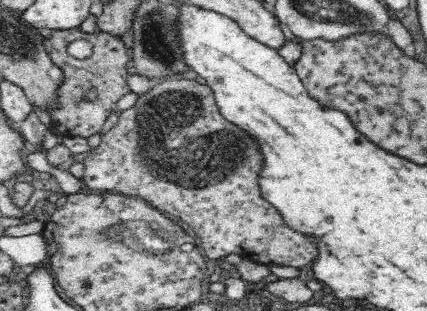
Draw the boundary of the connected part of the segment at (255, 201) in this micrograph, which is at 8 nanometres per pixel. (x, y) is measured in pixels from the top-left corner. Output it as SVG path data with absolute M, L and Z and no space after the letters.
M173 77L157 81L146 93L136 97L134 107L119 113L119 123L101 137L100 145L85 155L84 186L93 191L117 189L128 195L141 195L170 216L180 218L192 228L205 257L220 259L237 253L267 266L286 265L302 269L320 255L319 237L288 226L284 214L264 196L260 171L264 155L260 143L240 125L228 121L216 100L216 92L194 79Z

